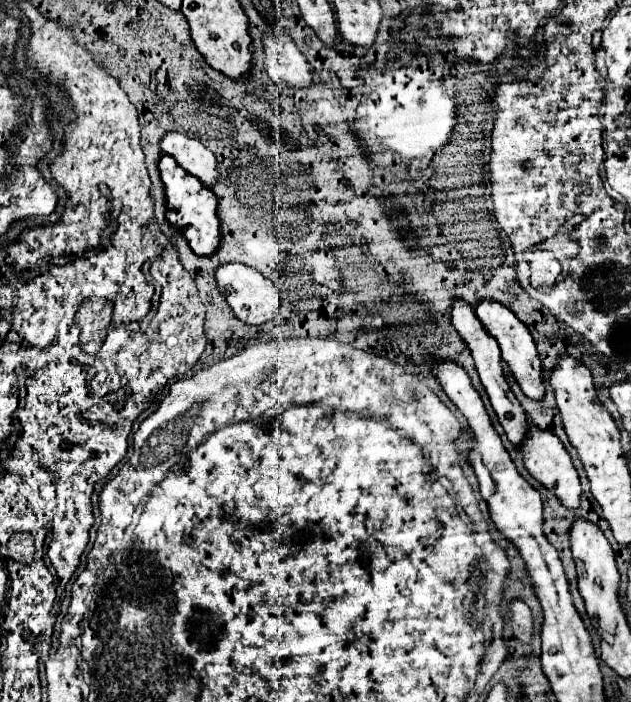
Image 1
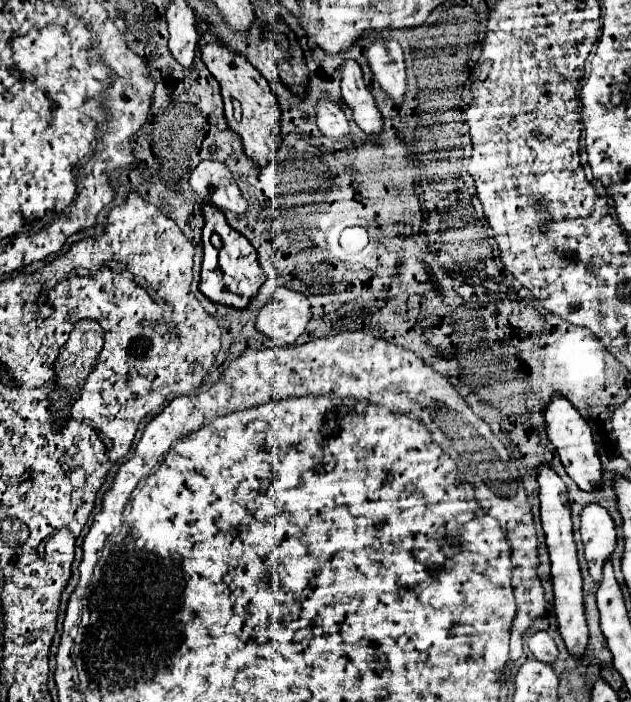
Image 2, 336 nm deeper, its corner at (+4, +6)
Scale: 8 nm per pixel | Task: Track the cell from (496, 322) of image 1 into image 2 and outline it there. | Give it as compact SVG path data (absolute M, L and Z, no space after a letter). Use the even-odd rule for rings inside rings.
M553 395L547 401L543 413L545 413L547 437L555 445L567 475L583 491L591 491L591 489L599 487L599 483L601 483L601 463L599 463L597 447L595 447L595 441L593 441L593 435L591 435L591 427L587 425L587 421L579 415L579 411L563 395Z

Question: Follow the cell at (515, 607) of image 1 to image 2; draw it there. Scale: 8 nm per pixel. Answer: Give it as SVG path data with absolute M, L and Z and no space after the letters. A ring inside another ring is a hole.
M547 631L529 633L527 635L527 645L529 645L531 653L535 655L535 659L539 659L543 663L553 663L555 655L559 653L557 647L555 647L555 641L551 639L551 635Z

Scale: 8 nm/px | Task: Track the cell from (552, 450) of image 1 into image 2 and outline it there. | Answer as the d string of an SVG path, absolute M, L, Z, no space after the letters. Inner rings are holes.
M587 503L579 515L579 521L579 533L585 547L585 559L589 563L589 573L597 583L603 563L611 557L615 549L615 525L607 509L599 507L597 503Z

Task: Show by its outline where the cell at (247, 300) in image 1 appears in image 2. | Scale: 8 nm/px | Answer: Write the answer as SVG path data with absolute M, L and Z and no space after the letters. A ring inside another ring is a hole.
M279 285L273 299L259 309L255 327L267 337L291 345L305 331L309 319L311 305L305 295Z

